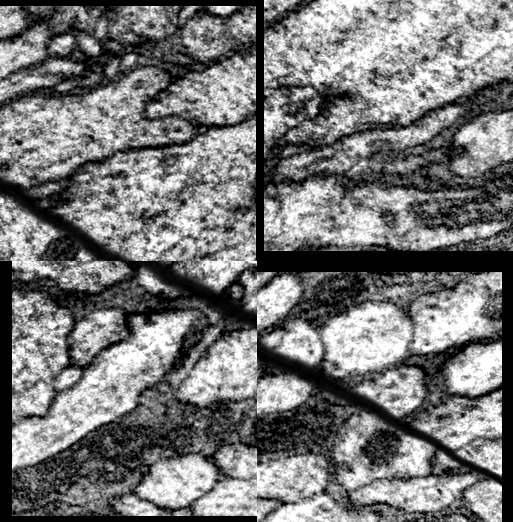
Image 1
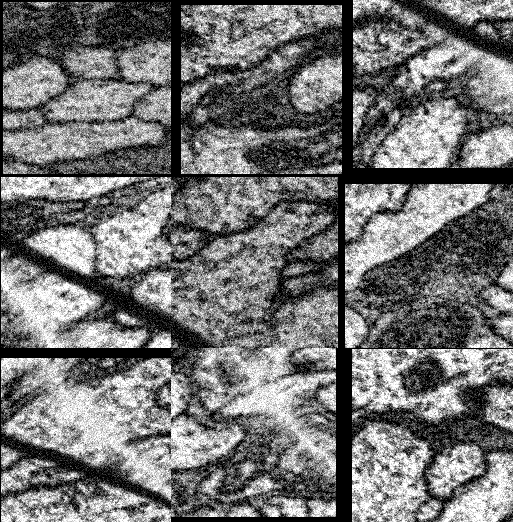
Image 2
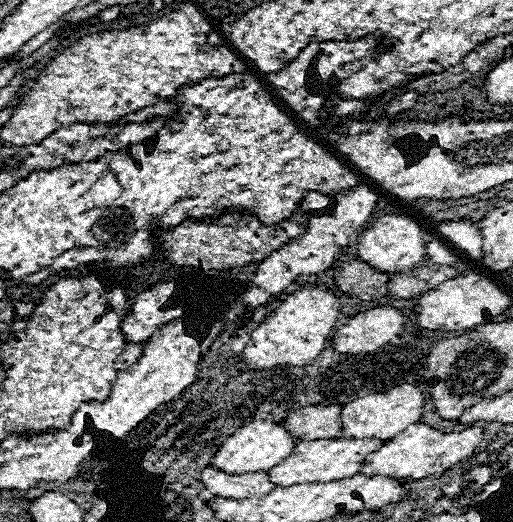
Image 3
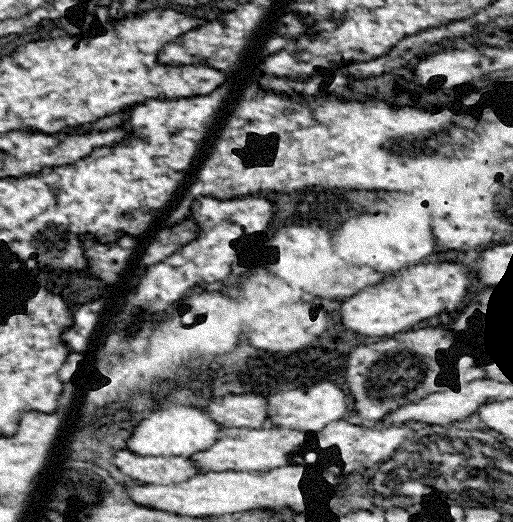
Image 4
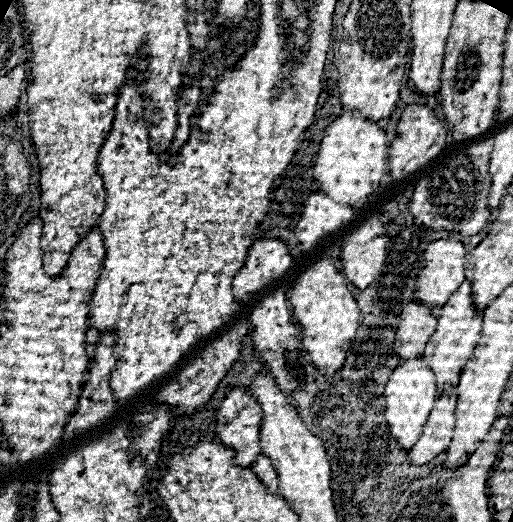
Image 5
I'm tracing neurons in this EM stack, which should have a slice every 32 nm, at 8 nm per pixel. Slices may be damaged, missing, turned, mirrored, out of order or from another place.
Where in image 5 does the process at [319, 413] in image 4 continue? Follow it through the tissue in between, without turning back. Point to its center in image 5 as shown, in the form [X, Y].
[443, 274]

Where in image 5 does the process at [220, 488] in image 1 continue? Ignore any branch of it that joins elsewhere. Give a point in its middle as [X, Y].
[449, 349]

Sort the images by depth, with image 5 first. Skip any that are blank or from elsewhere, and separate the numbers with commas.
5, 4, 3, 2, 1

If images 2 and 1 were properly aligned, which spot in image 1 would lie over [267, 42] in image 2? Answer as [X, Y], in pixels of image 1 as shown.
[429, 103]

